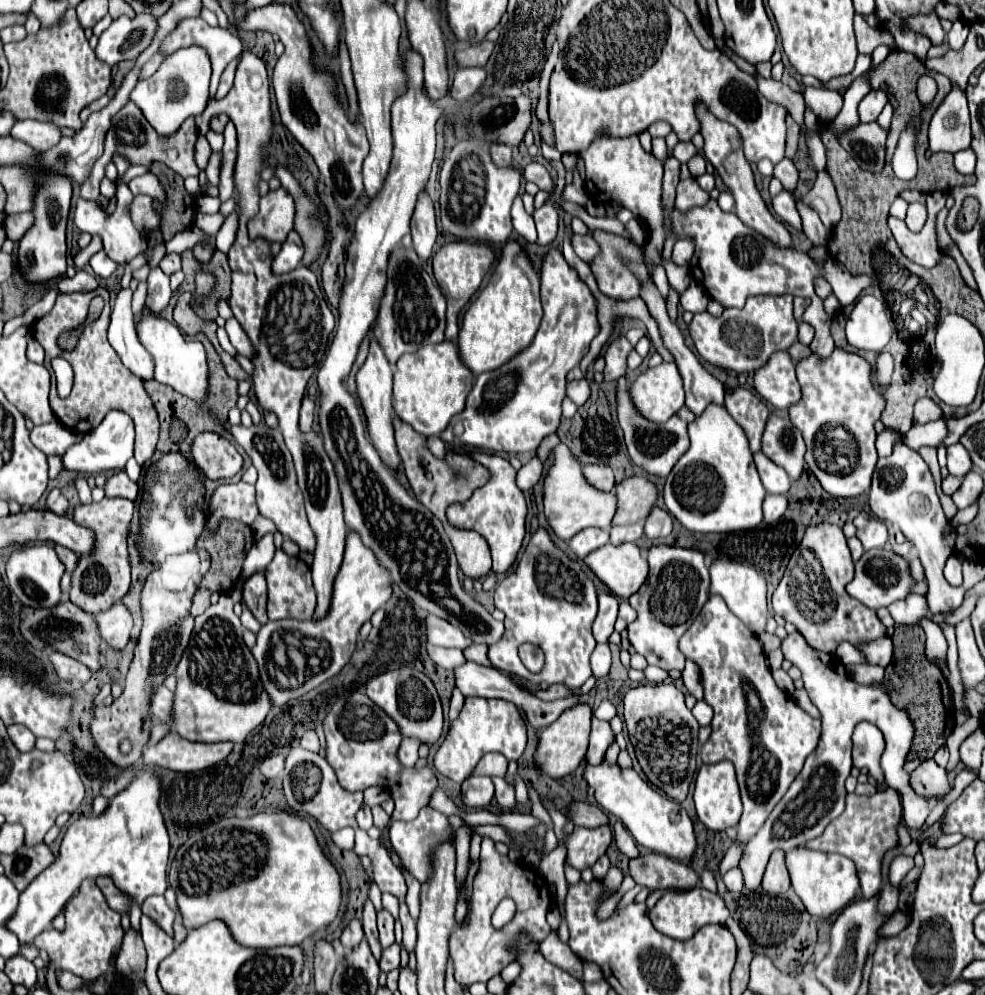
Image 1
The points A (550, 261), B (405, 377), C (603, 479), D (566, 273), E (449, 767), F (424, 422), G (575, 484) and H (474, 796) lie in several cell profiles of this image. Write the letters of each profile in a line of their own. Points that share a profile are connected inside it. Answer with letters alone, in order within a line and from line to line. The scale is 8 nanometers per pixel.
A D
B F
C
E
G
H

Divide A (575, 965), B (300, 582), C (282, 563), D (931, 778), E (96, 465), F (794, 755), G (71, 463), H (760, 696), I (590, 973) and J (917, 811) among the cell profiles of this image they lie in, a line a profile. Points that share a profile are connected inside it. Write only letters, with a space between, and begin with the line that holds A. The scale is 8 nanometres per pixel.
A
B C
D
E G
F H
I
J

